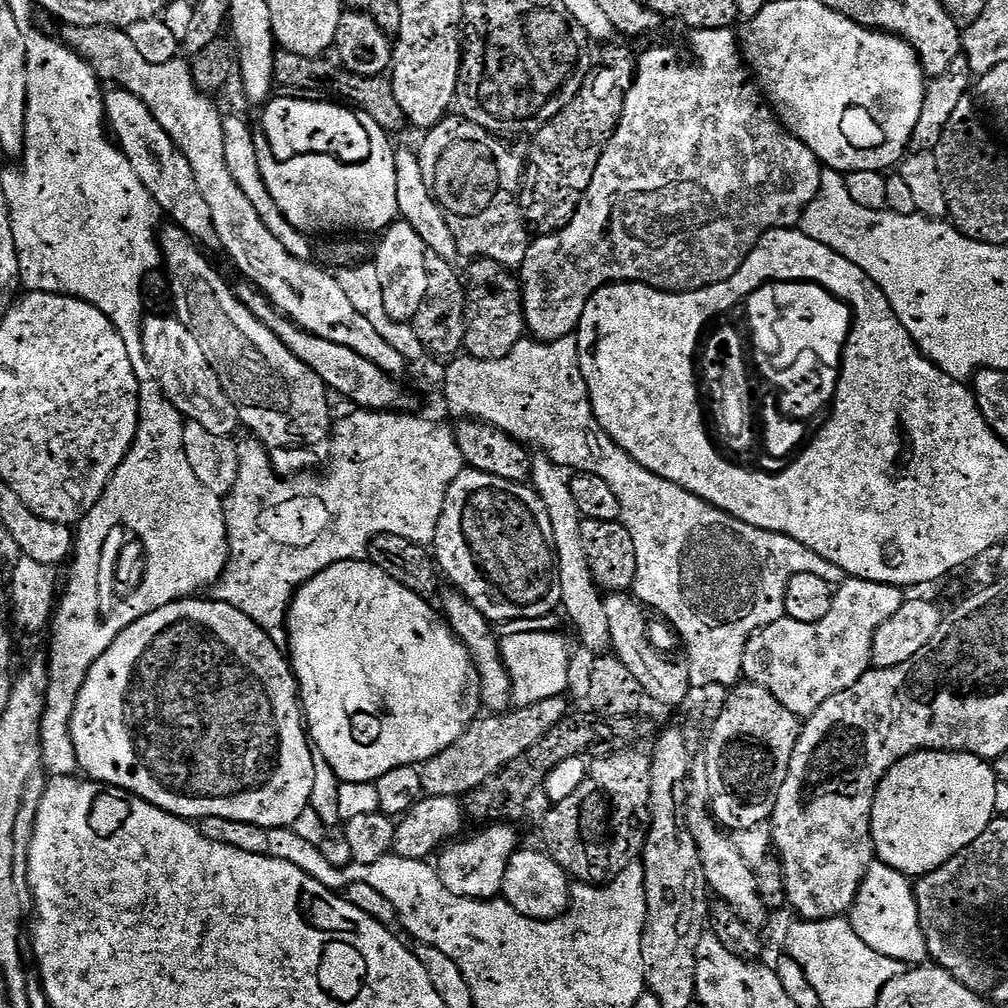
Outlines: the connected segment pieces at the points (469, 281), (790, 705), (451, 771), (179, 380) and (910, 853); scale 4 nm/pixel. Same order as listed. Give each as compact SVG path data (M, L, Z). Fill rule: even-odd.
M477 259L466 272L466 303L464 305L464 346L463 351L474 359L500 359L514 349L519 340L525 339L524 295L520 293L519 279L503 264L493 260Z
M855 578L845 579L841 588L835 589L832 597L830 612L818 622L798 622L797 620L783 619L770 626L761 628L756 635L749 638L744 647L743 679L762 686L786 710L794 715L807 718L813 716L822 706L822 702L829 700L834 694L854 686L858 678L862 678L872 668L872 643L874 634L882 622L886 622L896 614L906 599L905 593L895 584L879 584L869 580Z
M563 695L546 698L534 705L517 707L509 716L488 716L485 720L473 719L465 727L464 733L453 744L446 746L446 750L442 750L434 758L430 758L419 765L418 769L421 776L423 795L465 797L475 787L482 785L482 782L485 782L486 778L490 777L490 774L494 774L495 771L500 770L506 763L511 762L518 755L525 753L544 734L549 733L550 730L553 730L554 726L562 722L570 712L570 707L568 707L565 700Z
M148 314L144 318L142 346L152 375L181 416L201 423L212 434L231 437L240 424L239 408L222 390L218 374L206 361L206 354L202 354L202 346L198 346L194 334L190 334L180 320L168 316Z
M915 752L913 756L902 758L876 785L871 797L875 859L909 878L919 878L932 872L970 846L970 842L990 826L997 815L996 788L998 779L993 765L969 752Z

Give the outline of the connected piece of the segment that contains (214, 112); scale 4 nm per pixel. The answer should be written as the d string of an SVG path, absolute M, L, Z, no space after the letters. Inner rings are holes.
M72 26L67 31L68 47L76 50L101 81L112 80L108 82L134 94L148 107L150 114L158 118L158 126L162 126L162 130L170 134L178 150L182 150L182 154L190 162L194 170L194 182L198 182L198 190L202 190L206 206L210 206L210 202L214 204L214 188L220 190L220 196L222 190L226 190L228 198L234 200L239 186L227 168L226 151L223 146L225 117L212 105L213 97L202 92L195 84L189 61L177 58L161 64L146 62L146 58L138 54L138 46L130 42L127 31L115 26Z

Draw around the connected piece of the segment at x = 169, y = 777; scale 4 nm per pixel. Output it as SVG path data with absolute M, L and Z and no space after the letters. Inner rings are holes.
M185 598L162 606L142 618L138 618L128 628L124 628L114 638L112 644L101 651L100 657L90 666L79 694L71 705L73 710L72 736L74 750L77 751L79 771L85 777L110 784L142 797L146 802L166 810L183 820L199 822L213 816L234 822L252 823L254 826L269 828L292 828L302 810L306 810L314 787L314 748L306 731L306 721L302 715L302 705L298 695L296 674L292 670L289 657L261 628L246 614L224 600L209 598ZM102 712L116 712L116 720L92 720L102 718Z

